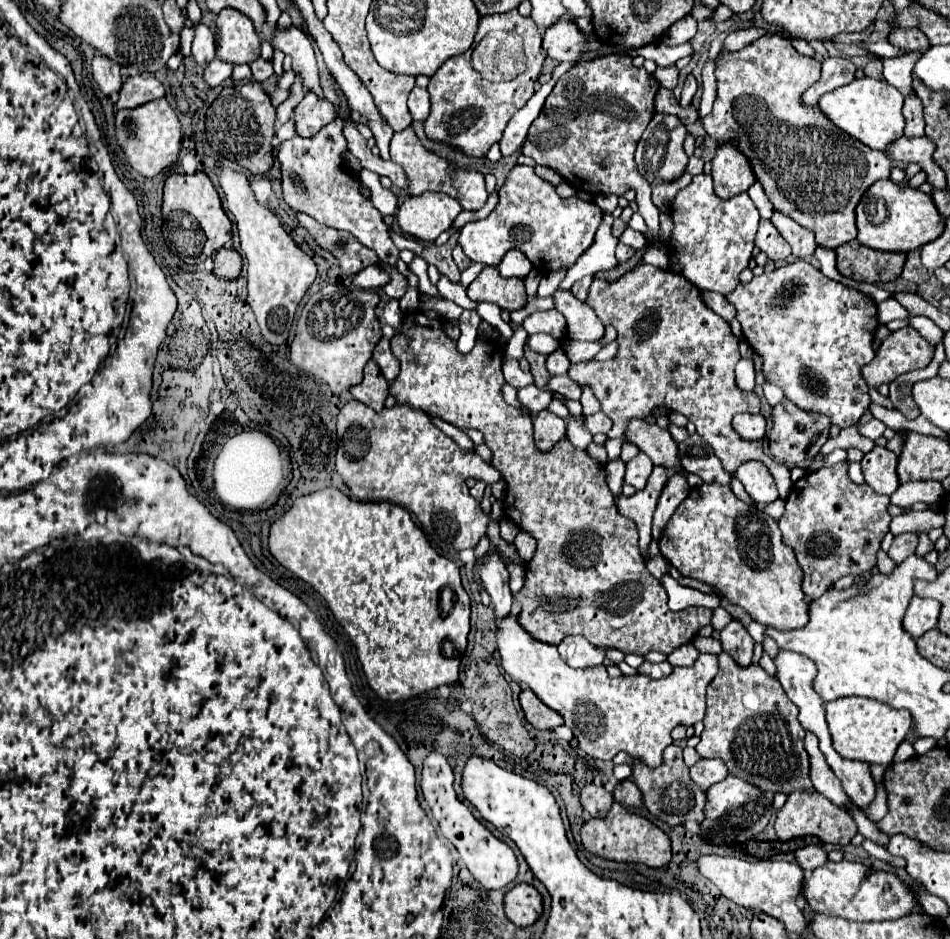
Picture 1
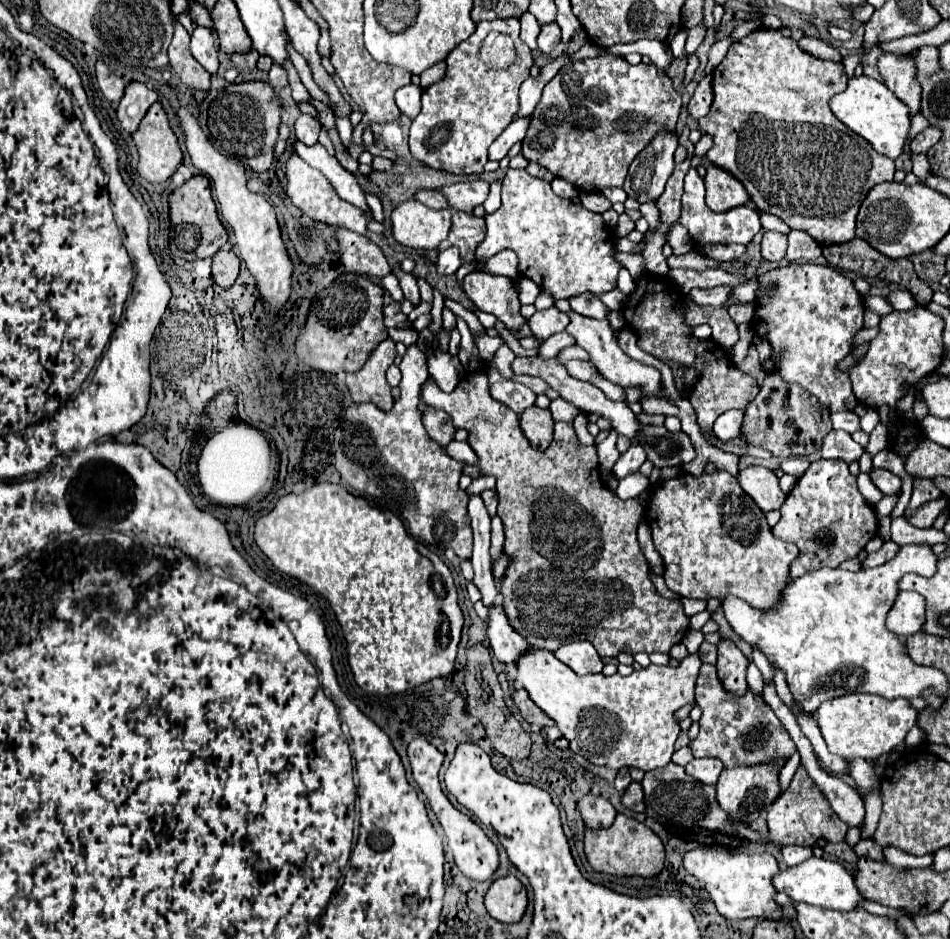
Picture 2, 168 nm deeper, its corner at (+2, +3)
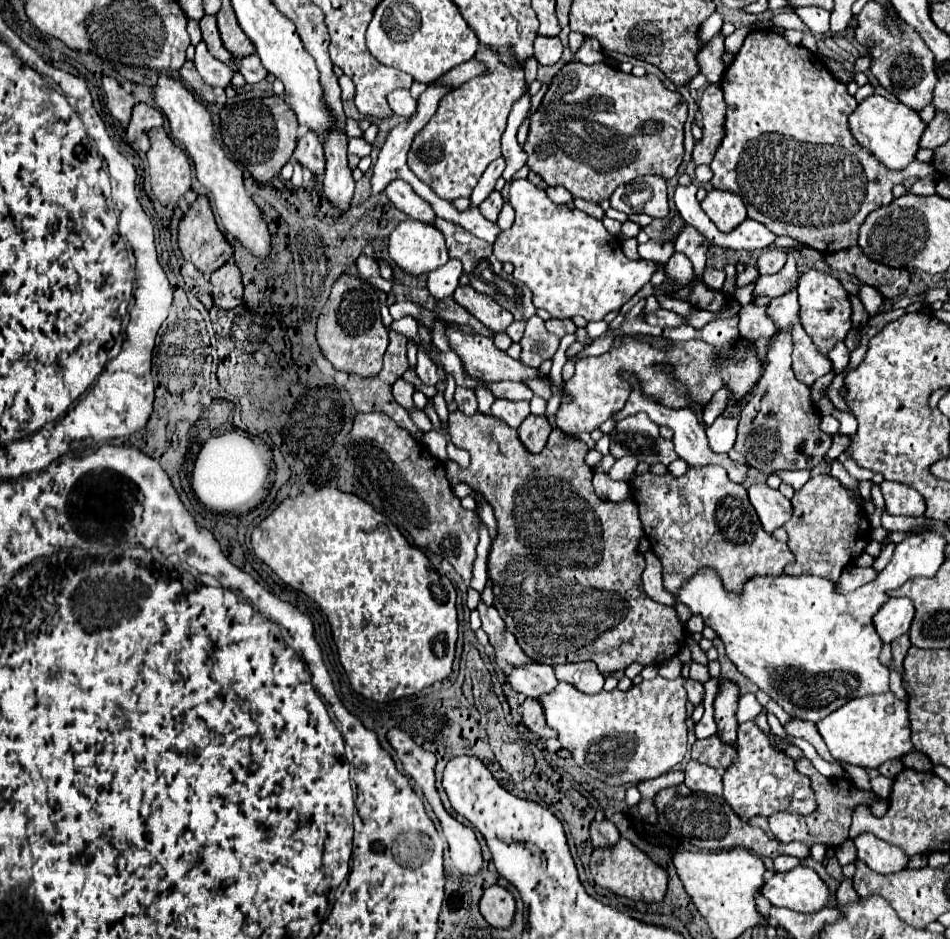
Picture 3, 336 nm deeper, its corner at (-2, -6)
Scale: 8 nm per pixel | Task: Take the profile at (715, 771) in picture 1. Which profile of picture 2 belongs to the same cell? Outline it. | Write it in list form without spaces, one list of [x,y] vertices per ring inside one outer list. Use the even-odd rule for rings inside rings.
[[[694,758],[686,766],[686,774],[694,776],[702,784],[716,784],[722,772],[722,762],[718,758]]]

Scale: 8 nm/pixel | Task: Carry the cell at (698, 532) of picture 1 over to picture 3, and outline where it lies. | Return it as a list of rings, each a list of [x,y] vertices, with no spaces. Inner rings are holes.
[[[718,465],[708,467],[690,467],[682,477],[668,475],[634,475],[630,479],[634,485],[634,501],[640,511],[640,521],[644,525],[644,533],[650,541],[652,551],[658,555],[658,559],[664,565],[664,587],[674,597],[678,597],[678,591],[686,581],[692,579],[702,567],[714,569],[726,591],[742,593],[742,587],[746,585],[746,579],[752,579],[754,575],[782,575],[784,567],[794,561],[790,549],[786,543],[776,541],[770,533],[766,533],[760,525],[760,519],[748,501],[746,489],[734,481],[728,479],[726,469]]]

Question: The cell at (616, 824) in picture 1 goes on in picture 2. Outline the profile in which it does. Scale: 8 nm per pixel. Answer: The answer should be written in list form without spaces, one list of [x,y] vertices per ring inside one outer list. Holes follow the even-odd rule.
[[[618,814],[614,824],[606,830],[586,830],[584,836],[584,854],[590,866],[596,872],[612,874],[612,876],[642,876],[652,878],[658,876],[664,868],[664,846],[662,840],[644,824]]]

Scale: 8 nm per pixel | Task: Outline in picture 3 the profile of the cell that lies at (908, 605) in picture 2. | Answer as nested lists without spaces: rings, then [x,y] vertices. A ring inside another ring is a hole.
[[[892,597],[888,603],[884,603],[874,615],[874,625],[884,643],[892,643],[900,635],[906,635],[910,631],[910,623],[914,619],[914,603],[906,597]]]

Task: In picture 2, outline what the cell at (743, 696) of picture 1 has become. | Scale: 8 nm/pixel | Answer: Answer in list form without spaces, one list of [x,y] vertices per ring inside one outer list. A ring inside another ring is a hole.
[[[712,664],[700,666],[694,692],[696,704],[702,708],[700,732],[690,742],[690,750],[694,756],[698,758],[714,756],[720,758],[726,768],[734,768],[734,766],[752,766],[768,760],[784,762],[796,750],[794,742],[790,742],[790,736],[786,734],[786,730],[782,730],[782,724],[778,722],[774,712],[766,708],[764,700],[756,700],[750,690],[740,700],[734,700],[730,698],[730,694],[726,694],[726,690],[722,690],[716,666]]]

